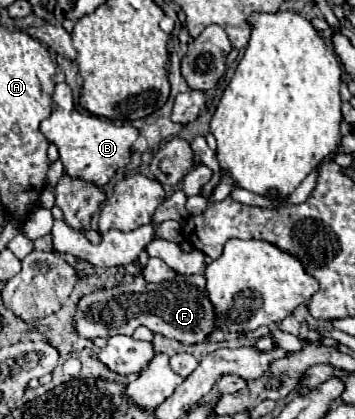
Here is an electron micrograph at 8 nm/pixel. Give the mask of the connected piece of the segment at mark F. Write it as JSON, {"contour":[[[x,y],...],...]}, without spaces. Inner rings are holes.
{"contour":[[[137,275],[129,285],[121,283],[109,291],[93,291],[79,301],[75,311],[77,333],[87,339],[111,337],[117,333],[133,335],[139,325],[145,325],[153,333],[161,333],[185,345],[195,345],[205,341],[205,337],[215,329],[213,321],[215,311],[211,309],[211,301],[207,301],[203,275],[177,275],[163,283],[147,283],[141,275]]]}

